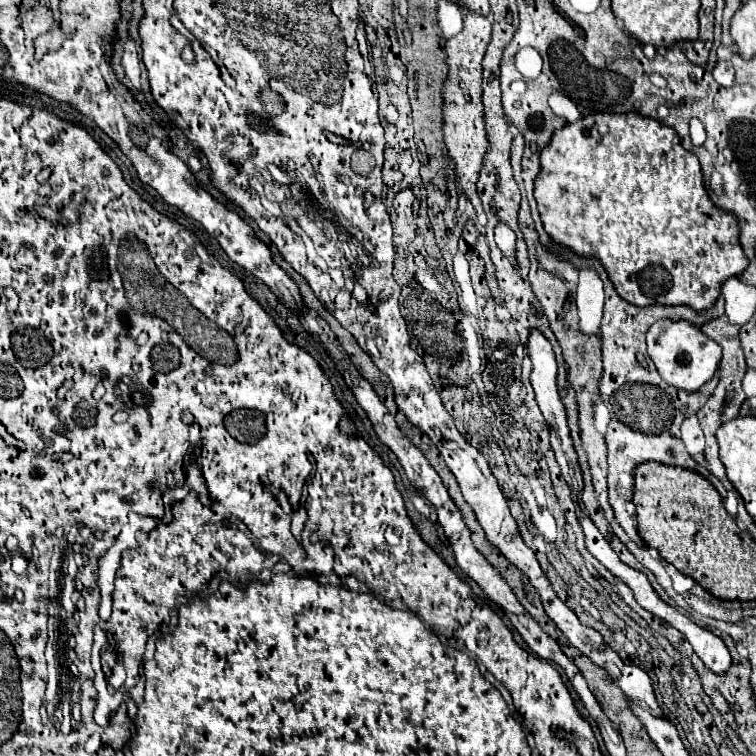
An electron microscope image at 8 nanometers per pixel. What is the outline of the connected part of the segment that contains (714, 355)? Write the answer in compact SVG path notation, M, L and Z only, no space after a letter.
M660 319L648 329L648 355L652 357L660 377L674 385L676 389L684 391L698 391L704 383L708 383L720 363L722 349L718 343L708 339L698 327L690 325L688 321L672 321Z

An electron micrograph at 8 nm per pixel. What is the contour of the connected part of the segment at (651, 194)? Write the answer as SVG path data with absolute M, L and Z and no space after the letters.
M596 113L596 115L582 117L582 119L578 119L574 125L566 125L566 127L562 127L560 131L554 133L554 137L550 139L550 143L548 143L548 145L542 149L542 153L540 153L540 165L542 165L542 169L540 169L540 173L538 173L536 181L534 181L534 197L536 197L536 203L538 203L540 219L542 219L542 223L544 223L544 231L550 235L550 239L552 239L554 243L560 243L560 245L568 247L568 249L574 251L576 255L580 255L580 257L596 257L596 259L604 265L604 269L606 269L612 285L614 285L616 291L618 291L618 295L620 295L624 301L630 301L632 305L638 305L638 307L646 307L646 305L666 305L666 307L670 307L670 305L688 305L688 307L692 307L694 311L704 311L704 309L710 309L710 307L716 303L716 299L718 299L718 295L720 295L722 283L724 283L726 279L730 279L730 277L740 275L740 273L748 267L748 259L746 259L746 255L744 255L744 251L742 251L742 247L740 247L740 243L738 243L738 223L736 223L736 217L734 217L732 213L728 213L728 211L722 211L722 209L718 211L718 209L714 207L714 203L710 201L710 197L708 197L708 193L706 193L706 189L704 189L702 173L700 173L700 163L698 163L696 155L688 153L688 151L680 145L680 139L678 139L678 135L676 135L676 131L674 131L672 127L666 127L666 125L658 123L656 119L642 117L642 115L638 115L638 113L624 113L624 115L620 115L620 113Z

